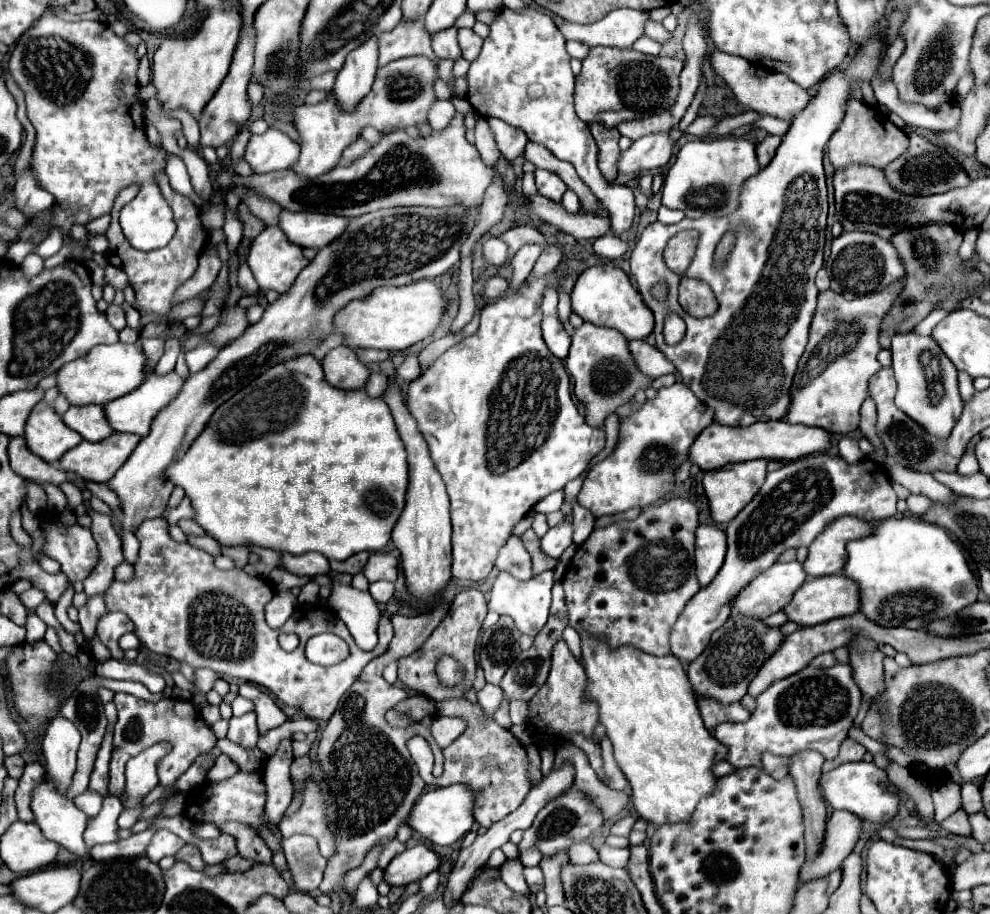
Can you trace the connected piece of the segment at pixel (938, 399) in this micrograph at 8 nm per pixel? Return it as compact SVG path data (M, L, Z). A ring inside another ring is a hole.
M915 332L895 334L891 340L891 352L895 358L893 370L897 380L897 408L921 424L929 434L947 438L963 410L963 400L957 390L957 368L951 360L947 360L931 336L919 336Z

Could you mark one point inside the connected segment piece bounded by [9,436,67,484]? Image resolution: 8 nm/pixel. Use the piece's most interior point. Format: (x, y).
(23, 461)

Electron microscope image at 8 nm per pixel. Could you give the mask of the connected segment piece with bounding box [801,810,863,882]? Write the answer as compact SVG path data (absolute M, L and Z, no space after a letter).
M833 810L827 822L827 836L821 848L821 854L813 862L805 862L801 868L801 882L811 878L827 876L829 872L837 870L841 862L853 852L855 844L859 842L863 830L863 820L853 812Z

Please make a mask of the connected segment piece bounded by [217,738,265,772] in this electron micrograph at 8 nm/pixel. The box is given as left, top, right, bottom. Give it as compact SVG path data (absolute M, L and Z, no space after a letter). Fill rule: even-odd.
M221 738L217 740L217 746L221 748L223 754L227 754L229 758L233 758L241 770L245 772L261 772L263 764L265 764L265 754L259 748L239 748L239 744L231 744L231 740Z

